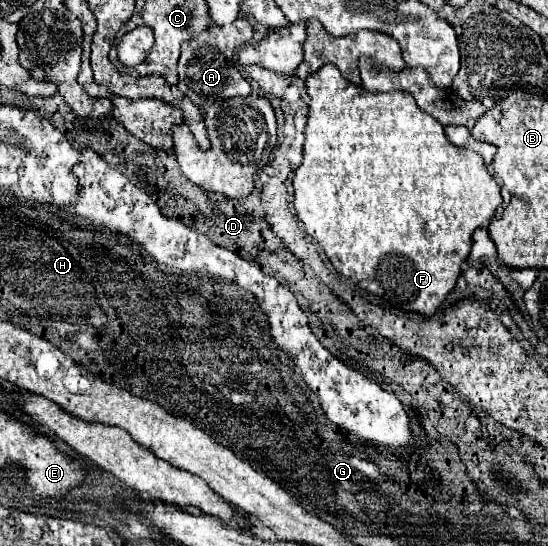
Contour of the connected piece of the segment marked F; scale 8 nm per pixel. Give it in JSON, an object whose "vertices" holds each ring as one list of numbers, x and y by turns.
{"vertices":[[326,64,316,74,308,76,306,88,310,94,310,108,308,108,308,122,304,132,306,136,304,160,294,176,294,208,302,224,306,226,306,232,322,244,322,250,326,252,332,266,342,276,352,280,358,288,366,292,374,292,374,296,384,298,388,304,404,312,436,312,446,300,446,296,452,292,452,288,456,286,458,276,462,274,462,264,470,254,474,230,482,228,488,220,492,220,498,204,502,204,500,186,488,174,482,156,478,152,462,150,448,144,448,138,444,136,444,128,430,114,422,112,408,92,382,92,382,94,364,92,360,86,344,80,340,70,332,64]]}

